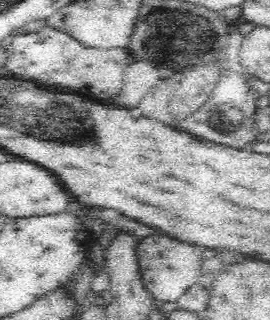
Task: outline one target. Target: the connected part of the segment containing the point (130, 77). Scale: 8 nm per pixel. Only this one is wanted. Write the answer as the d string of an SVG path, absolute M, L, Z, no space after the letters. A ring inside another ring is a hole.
M144 61L132 63L130 69L126 69L124 85L116 103L124 107L136 107L149 95L152 90L150 87L155 87L156 83L160 83L164 79L150 63L144 63Z

